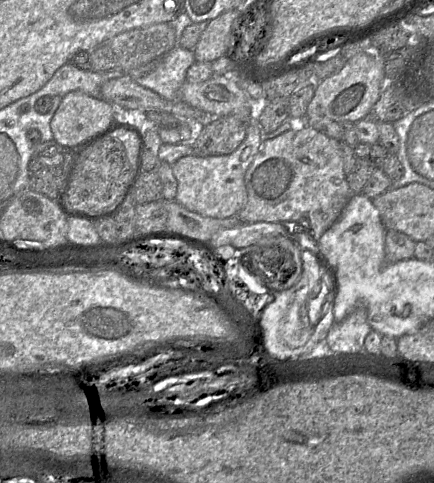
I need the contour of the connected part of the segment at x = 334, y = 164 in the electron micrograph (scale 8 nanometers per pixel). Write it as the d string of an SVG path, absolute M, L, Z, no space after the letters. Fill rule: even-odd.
M305 122L291 130L263 141L245 174L247 202L238 213L241 222L282 223L290 234L310 234L316 241L340 218L353 194L344 172L340 141L330 138Z

